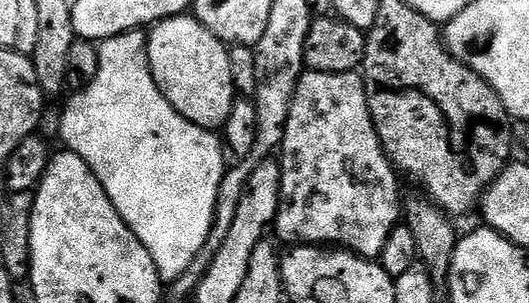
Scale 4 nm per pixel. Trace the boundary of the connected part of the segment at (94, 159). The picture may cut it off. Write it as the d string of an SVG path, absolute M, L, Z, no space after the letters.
M138 28L98 42L99 70L97 71L97 75L90 78L88 85L91 86L88 89L83 89L76 97L68 99L67 106L63 109L63 118L59 121L59 133L63 136L64 143L67 144L64 146L70 152L81 155L81 159L85 159L85 163L91 168L93 175L97 175L101 187L105 187L105 195L109 195L113 207L117 207L121 219L125 219L125 223L131 228L133 235L137 235L137 239L141 239L141 243L149 251L149 255L153 255L153 263L159 272L159 280L164 283L174 283L187 270L189 263L197 257L201 251L201 247L205 245L205 239L211 230L211 224L215 218L215 204L219 198L221 179L225 172L225 164L223 165L225 145L218 132L202 129L193 123L189 123L189 119L182 117L171 106L169 99L165 99L165 95L161 95L161 91L157 87L157 83L153 79L151 68L149 67L147 39L148 34L142 28Z

